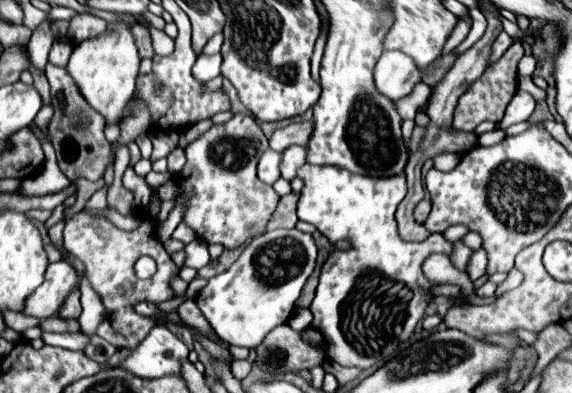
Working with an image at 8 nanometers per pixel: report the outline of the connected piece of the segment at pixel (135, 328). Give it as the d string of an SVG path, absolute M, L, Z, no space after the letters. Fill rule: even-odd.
M78 212L72 220L66 222L66 228L64 228L66 250L84 264L86 278L88 278L92 290L98 292L98 296L106 308L106 318L96 328L96 336L104 338L118 350L136 348L136 344L140 344L140 340L144 340L144 336L148 336L148 332L154 328L152 320L148 316L138 314L134 310L134 306L144 300L146 302L172 300L176 294L174 294L170 282L180 272L180 268L166 254L164 246L156 240L156 230L152 228L154 224L150 222L150 218L146 218L140 212L134 216L142 218L140 230L134 230L134 232L124 232L124 230L116 228L112 222L108 222L104 218L92 218L84 212ZM140 256L152 256L156 260L158 272L154 274L154 278L138 280L134 276L134 262Z

